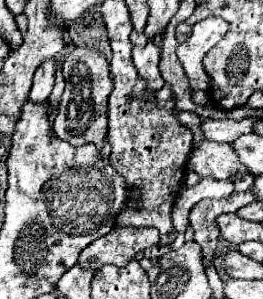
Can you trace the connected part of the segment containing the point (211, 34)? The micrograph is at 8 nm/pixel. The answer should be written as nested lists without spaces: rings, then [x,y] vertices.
[[[208,17],[193,27],[191,38],[177,48],[177,56],[191,80],[193,90],[209,90],[209,76],[203,70],[203,56],[221,40],[228,23],[220,17]]]

